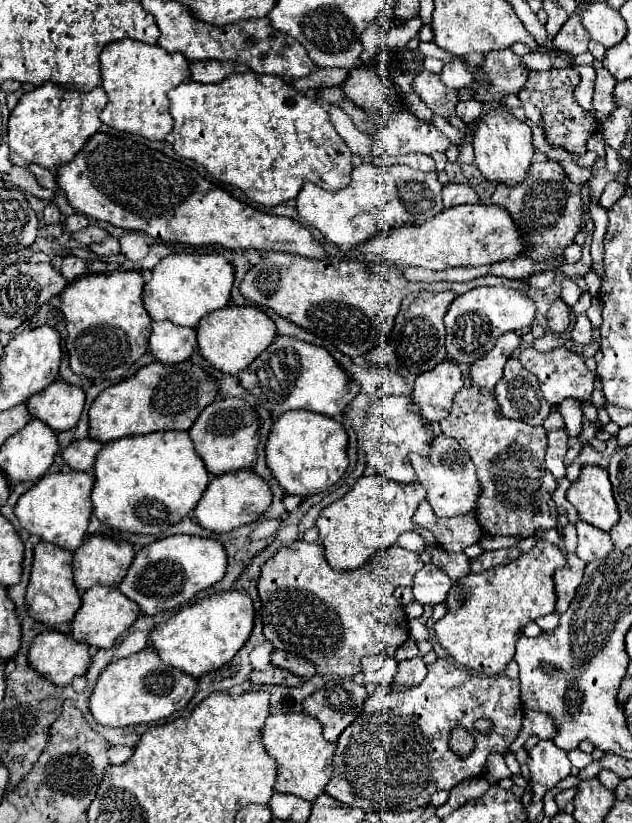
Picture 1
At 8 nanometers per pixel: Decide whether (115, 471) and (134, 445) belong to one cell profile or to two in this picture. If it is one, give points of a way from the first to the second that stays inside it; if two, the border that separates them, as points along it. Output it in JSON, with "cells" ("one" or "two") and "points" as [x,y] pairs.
{"cells":"one","points":[[116,477]]}

